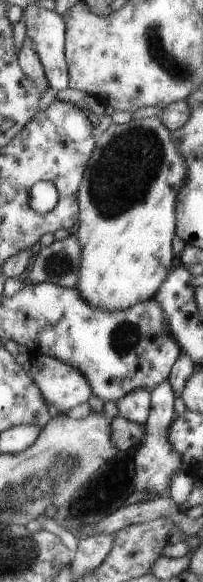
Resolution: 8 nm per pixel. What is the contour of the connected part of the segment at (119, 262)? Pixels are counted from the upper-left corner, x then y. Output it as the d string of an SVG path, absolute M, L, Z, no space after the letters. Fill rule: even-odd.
M159 116L109 124L98 136L96 149L78 189L79 219L72 233L80 247L74 288L90 306L106 312L124 310L155 296L173 267L171 239L176 232L176 197L187 175L184 157L172 142L171 132Z

